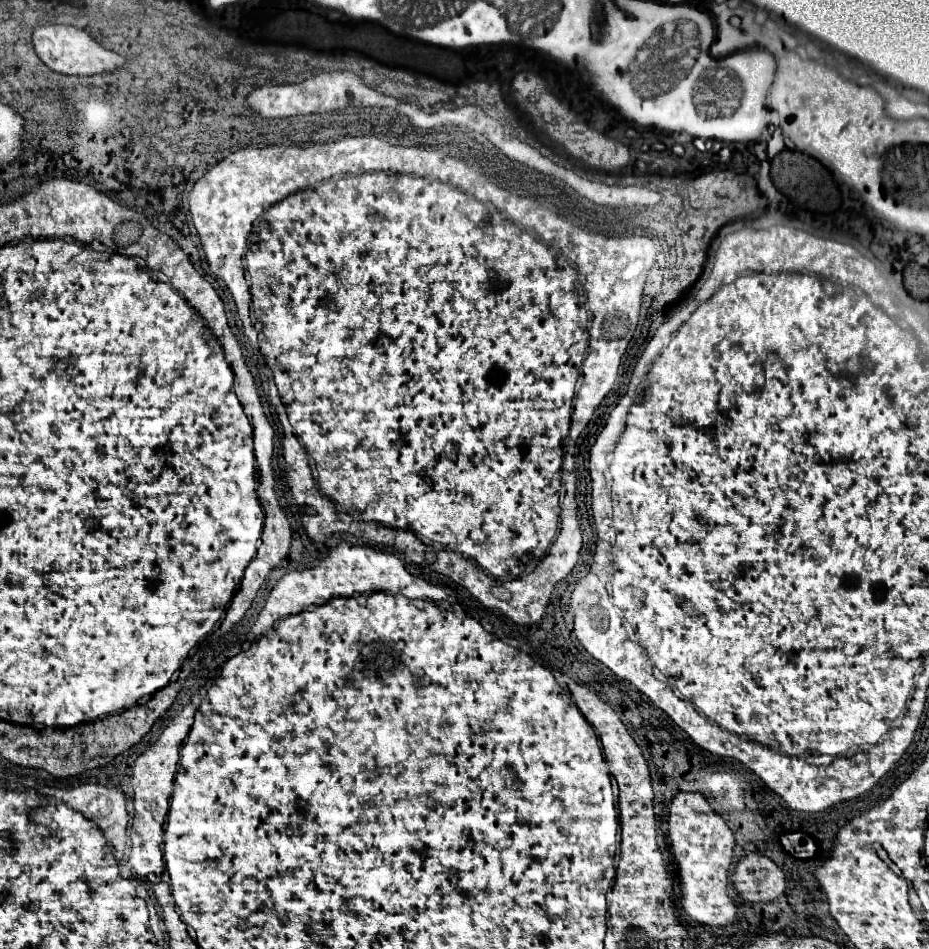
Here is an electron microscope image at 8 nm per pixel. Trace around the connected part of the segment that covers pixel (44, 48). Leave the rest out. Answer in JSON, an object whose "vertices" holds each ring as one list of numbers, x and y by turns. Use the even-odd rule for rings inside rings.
{"vertices":[[39,26,33,32,33,44,37,56,59,74,75,74,75,76,93,76,109,70,125,68,127,60,111,50,101,48,85,30,75,26]]}

